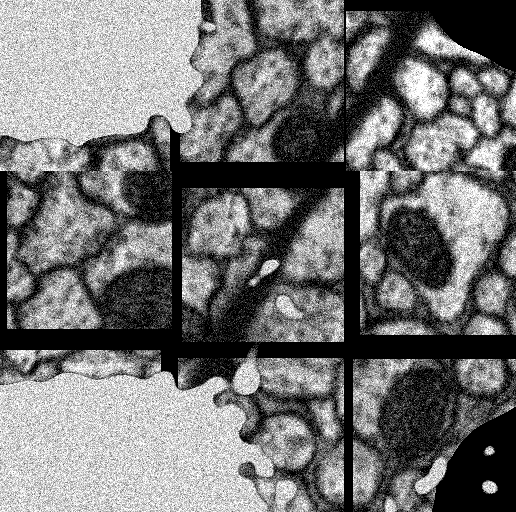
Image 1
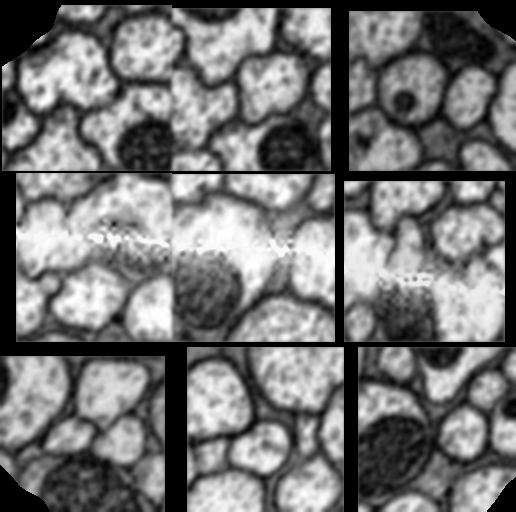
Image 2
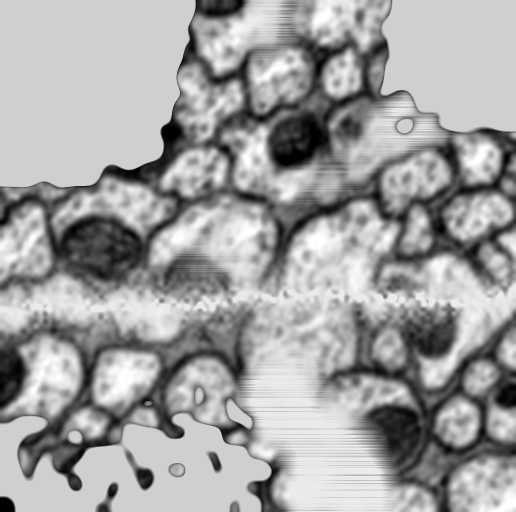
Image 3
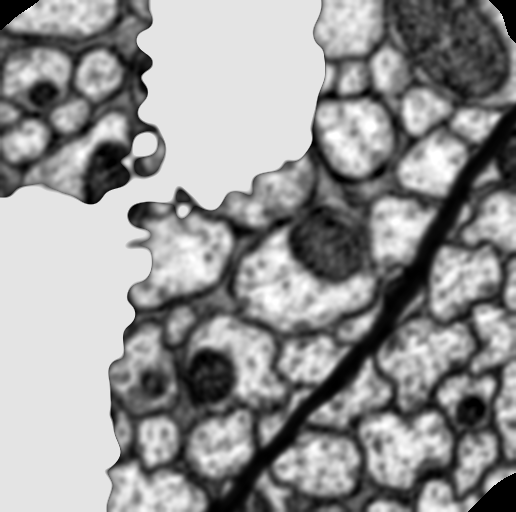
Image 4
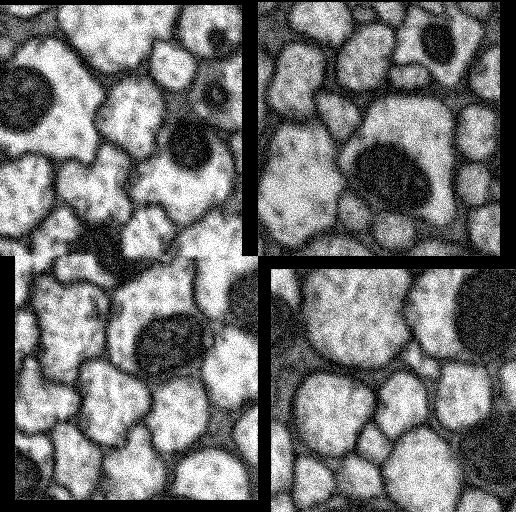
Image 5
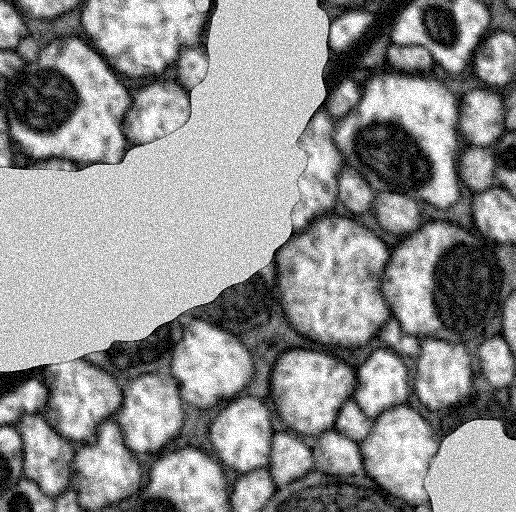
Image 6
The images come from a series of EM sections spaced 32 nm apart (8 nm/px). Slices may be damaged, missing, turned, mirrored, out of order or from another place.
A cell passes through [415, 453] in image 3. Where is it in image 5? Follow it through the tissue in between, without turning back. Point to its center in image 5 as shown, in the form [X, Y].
[468, 308]

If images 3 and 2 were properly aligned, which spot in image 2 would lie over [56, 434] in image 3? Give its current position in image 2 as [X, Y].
[41, 443]

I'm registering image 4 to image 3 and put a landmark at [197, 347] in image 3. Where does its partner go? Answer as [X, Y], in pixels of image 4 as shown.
[359, 187]

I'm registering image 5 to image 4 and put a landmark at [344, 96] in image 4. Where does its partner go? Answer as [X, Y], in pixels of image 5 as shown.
[364, 428]

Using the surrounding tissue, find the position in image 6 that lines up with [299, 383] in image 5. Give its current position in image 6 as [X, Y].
[276, 360]

